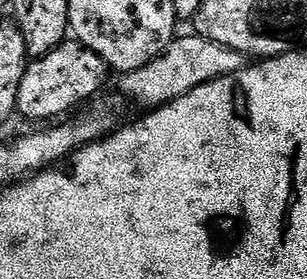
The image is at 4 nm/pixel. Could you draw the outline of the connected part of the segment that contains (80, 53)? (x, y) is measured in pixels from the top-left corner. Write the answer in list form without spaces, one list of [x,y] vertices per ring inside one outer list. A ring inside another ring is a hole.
[[[79,43],[60,45],[45,57],[35,58],[29,64],[28,70],[22,75],[22,81],[18,83],[16,113],[28,121],[40,121],[36,123],[48,123],[53,119],[63,118],[80,107],[75,105],[90,100],[103,87],[104,76],[109,76],[109,73],[104,60],[94,55],[94,51],[90,51],[86,46]]]

